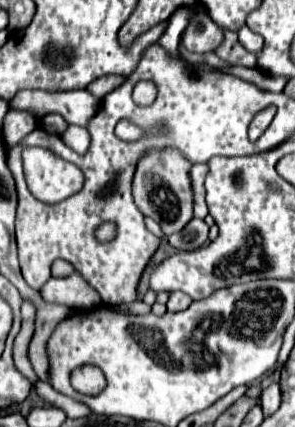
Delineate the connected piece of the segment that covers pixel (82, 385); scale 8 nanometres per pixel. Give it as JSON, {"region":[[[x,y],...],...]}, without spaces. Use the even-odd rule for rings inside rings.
{"region":[[[81,366],[71,374],[71,384],[83,394],[99,394],[105,388],[105,376],[95,366]]]}

